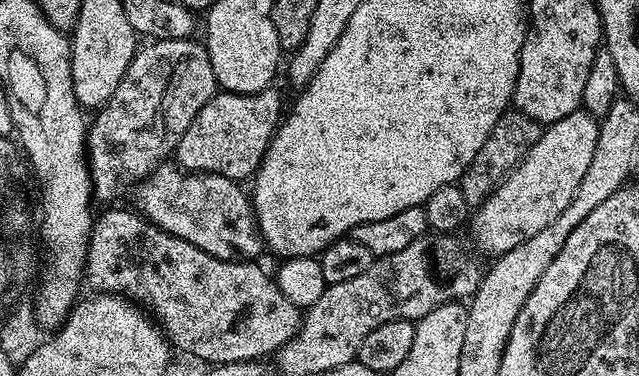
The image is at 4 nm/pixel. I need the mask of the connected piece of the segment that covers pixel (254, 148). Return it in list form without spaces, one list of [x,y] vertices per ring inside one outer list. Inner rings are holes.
[[[277,88],[262,89],[258,93],[227,93],[219,91],[200,108],[200,113],[192,120],[191,126],[184,132],[176,150],[176,161],[183,170],[192,173],[215,173],[239,183],[253,178],[264,159],[266,149],[274,137],[283,116],[282,97]]]

